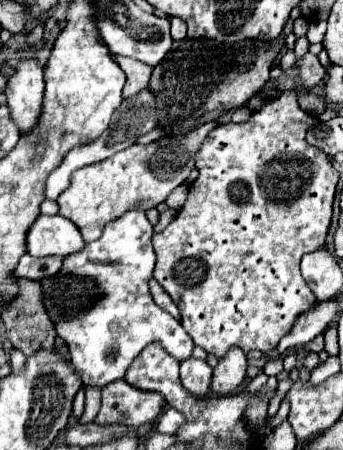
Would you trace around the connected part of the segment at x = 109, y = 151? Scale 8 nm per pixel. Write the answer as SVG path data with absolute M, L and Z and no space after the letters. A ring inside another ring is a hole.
M150 89L138 93L138 95L132 97L132 99L124 99L122 105L114 111L112 121L110 121L110 127L108 127L96 141L72 149L72 151L64 157L62 165L60 165L56 171L50 173L48 183L46 183L46 199L58 199L58 195L70 185L70 177L72 177L72 173L74 173L76 169L80 169L80 167L84 167L84 165L92 165L92 163L98 163L98 161L108 159L110 155L114 155L114 153L126 149L126 147L134 145L140 135L146 135L146 133L152 131L154 127L156 127L156 101L154 101L154 95L150 93Z

